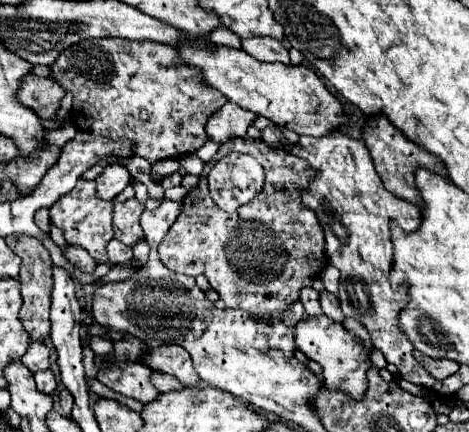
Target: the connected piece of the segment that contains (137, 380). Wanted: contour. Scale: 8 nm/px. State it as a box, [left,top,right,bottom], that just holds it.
[97,363,159,403]

